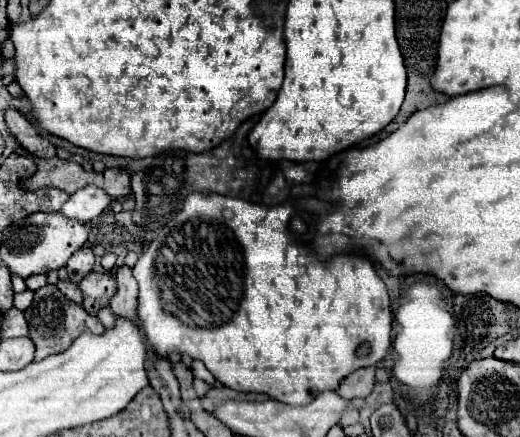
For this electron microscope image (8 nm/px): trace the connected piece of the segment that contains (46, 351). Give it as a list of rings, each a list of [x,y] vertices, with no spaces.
[[[44,286],[34,292],[34,302],[26,310],[26,320],[30,326],[30,338],[36,344],[36,360],[44,360],[50,354],[64,352],[82,332],[104,332],[104,326],[96,316],[90,316],[82,306],[68,300],[56,286]]]

